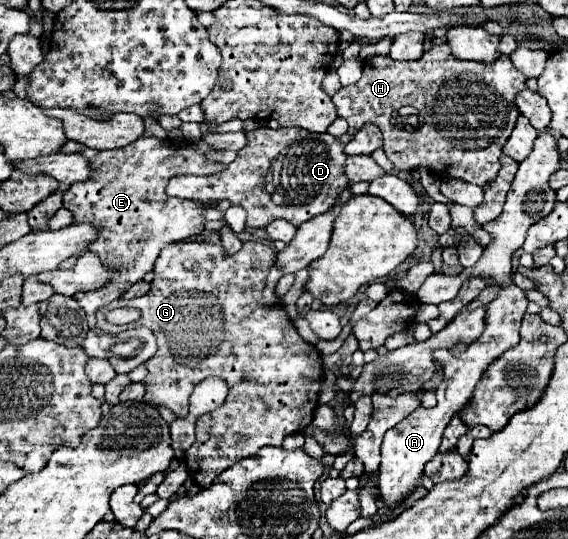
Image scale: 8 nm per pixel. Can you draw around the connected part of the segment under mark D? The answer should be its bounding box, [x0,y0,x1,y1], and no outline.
[166,127,352,229]

